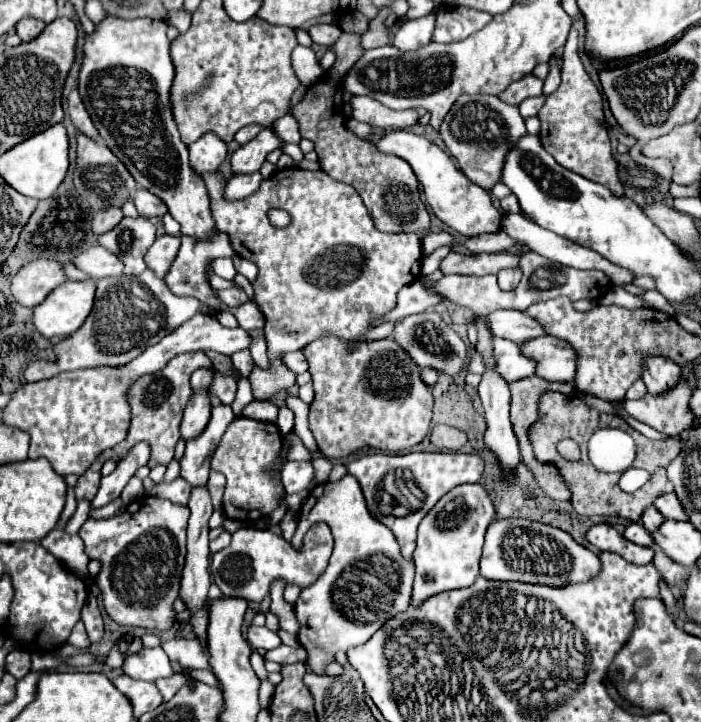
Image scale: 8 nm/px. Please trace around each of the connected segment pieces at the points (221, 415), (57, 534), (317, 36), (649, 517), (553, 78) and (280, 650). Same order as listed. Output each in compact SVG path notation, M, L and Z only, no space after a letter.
M220 404L211 410L211 420L205 432L187 444L185 456L179 460L181 464L181 478L185 478L191 486L205 486L209 478L209 460L229 426L235 418L230 405Z
M55 528L41 540L41 544L57 560L63 560L71 570L75 570L75 574L79 578L87 580L87 564L89 564L90 559L85 554L83 540L77 534L69 536L63 528Z
M315 24L309 28L309 36L315 44L333 46L341 36L341 28L337 24Z
M649 506L649 508L643 512L643 516L641 516L641 524L643 524L645 530L649 530L649 532L655 532L655 530L661 526L661 522L663 522L663 516L661 516L653 506Z
M551 60L551 62L549 62L549 74L547 74L547 78L545 78L543 94L549 96L551 92L555 92L557 86L559 86L559 82L561 82L561 78L559 78L559 66L557 66L555 60Z
M277 646L263 656L265 662L279 662L279 664L293 664L293 662L305 662L305 650L301 646L291 648L291 646Z

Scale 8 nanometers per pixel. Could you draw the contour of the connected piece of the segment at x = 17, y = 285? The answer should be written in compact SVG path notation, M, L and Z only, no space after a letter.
M35 260L15 274L11 282L11 294L17 302L21 302L21 306L33 308L49 294L49 290L57 288L65 280L67 278L59 262Z

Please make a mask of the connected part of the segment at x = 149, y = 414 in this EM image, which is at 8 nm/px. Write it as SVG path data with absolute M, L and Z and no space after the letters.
M189 352L189 354L179 354L177 358L173 358L171 362L167 362L167 366L163 370L157 370L153 374L145 374L141 380L137 380L131 388L129 388L129 402L131 402L131 426L127 430L127 438L123 442L119 442L115 448L105 450L101 456L97 456L97 462L93 466L89 466L89 470L85 474L79 476L77 486L75 486L75 494L77 500L79 498L87 498L91 500L97 494L99 488L99 480L101 480L101 466L107 460L119 460L123 458L133 444L137 442L147 442L151 448L151 458L149 458L149 468L157 466L157 464L169 464L173 460L173 452L175 452L175 444L179 440L179 424L183 418L183 410L189 402L189 396L193 394L193 388L189 384L189 376L193 374L193 370L201 368L201 366L211 366L211 358L205 352Z

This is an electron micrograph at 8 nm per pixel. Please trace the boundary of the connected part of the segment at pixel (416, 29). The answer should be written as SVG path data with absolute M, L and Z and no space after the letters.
M433 10L431 14L427 14L423 18L405 20L399 26L399 30L395 32L393 46L397 46L401 52L409 52L409 50L417 50L417 48L429 44L433 38L435 18L437 18L437 12Z

